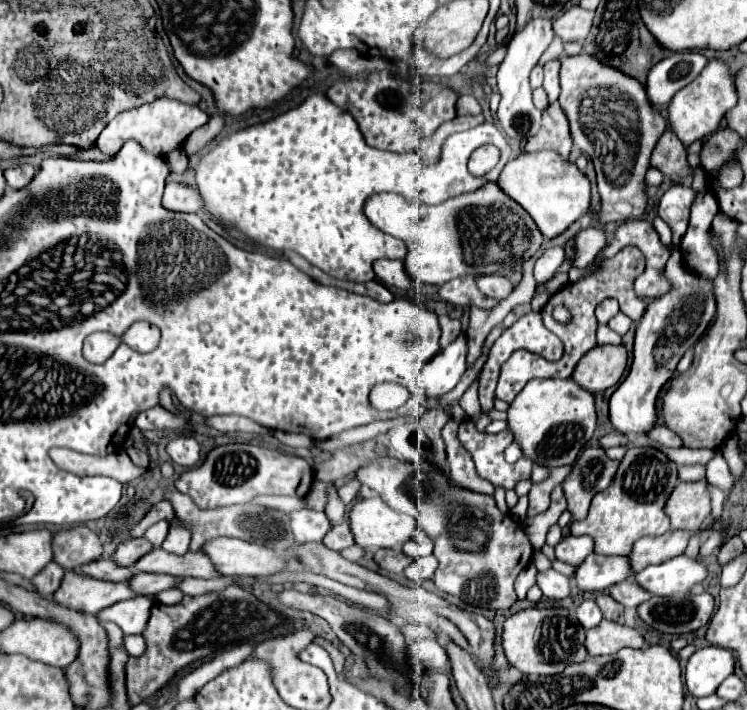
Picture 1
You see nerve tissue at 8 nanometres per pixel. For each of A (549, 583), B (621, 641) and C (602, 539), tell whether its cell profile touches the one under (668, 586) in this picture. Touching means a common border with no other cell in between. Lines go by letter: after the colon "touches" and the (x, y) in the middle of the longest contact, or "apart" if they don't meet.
A: apart
B: apart
C: apart

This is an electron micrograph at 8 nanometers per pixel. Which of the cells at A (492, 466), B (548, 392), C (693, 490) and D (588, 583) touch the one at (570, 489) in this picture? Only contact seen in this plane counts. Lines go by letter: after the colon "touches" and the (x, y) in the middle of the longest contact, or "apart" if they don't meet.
A: apart
B: touches (581, 451)
C: apart
D: apart

